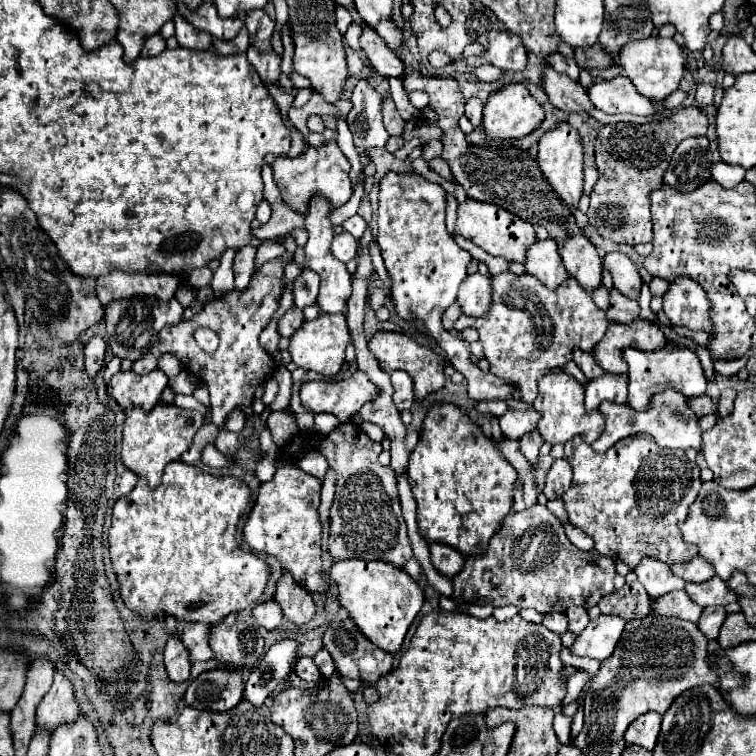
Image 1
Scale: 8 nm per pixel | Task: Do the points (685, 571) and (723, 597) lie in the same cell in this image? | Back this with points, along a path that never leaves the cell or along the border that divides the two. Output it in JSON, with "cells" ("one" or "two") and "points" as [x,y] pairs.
{"cells":"two","points":[[685,582],[702,584],[706,581],[709,581],[710,579],[712,579],[712,577],[715,576]]}

